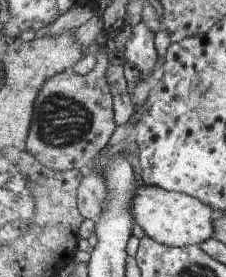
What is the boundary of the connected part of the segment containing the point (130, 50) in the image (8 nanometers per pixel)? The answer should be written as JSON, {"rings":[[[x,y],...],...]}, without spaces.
{"rings":[[[140,21],[132,29],[132,34],[127,40],[124,52],[126,61],[130,61],[141,72],[148,72],[156,68],[158,56],[154,45],[155,34]]]}

